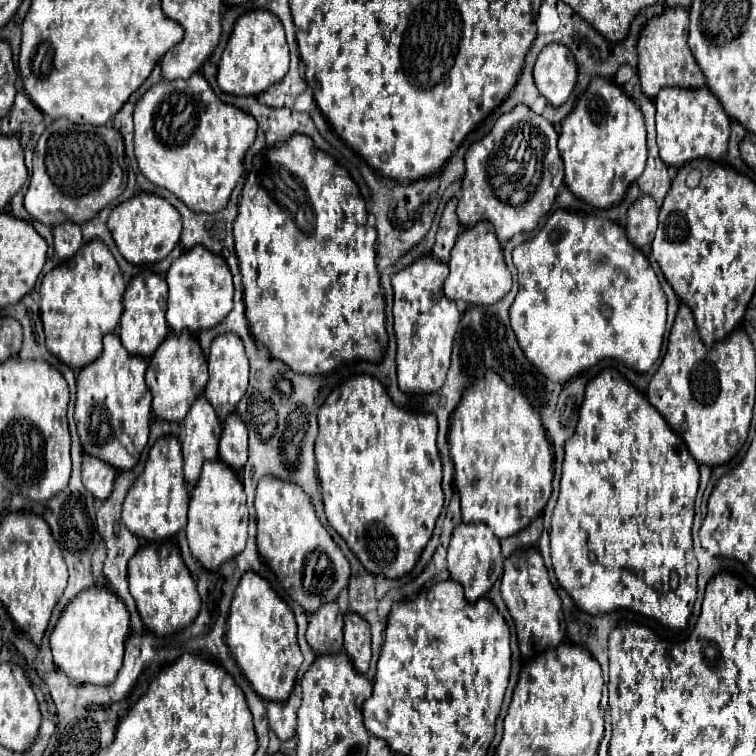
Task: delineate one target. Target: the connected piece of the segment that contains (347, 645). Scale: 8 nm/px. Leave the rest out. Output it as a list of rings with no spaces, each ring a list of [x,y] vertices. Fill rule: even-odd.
[[[356,612],[344,614],[344,650],[358,668],[358,672],[366,674],[370,666],[370,626]]]

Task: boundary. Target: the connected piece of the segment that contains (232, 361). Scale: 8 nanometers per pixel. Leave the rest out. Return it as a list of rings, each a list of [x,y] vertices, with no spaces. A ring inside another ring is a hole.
[[[228,332],[228,334],[214,338],[210,354],[208,354],[208,370],[210,370],[210,380],[206,384],[204,396],[214,406],[218,420],[224,422],[224,418],[236,410],[240,398],[244,396],[248,388],[248,358],[244,354],[244,346],[238,334]]]

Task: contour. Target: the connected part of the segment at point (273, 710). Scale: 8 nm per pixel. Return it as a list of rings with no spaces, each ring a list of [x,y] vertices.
[[[296,690],[290,694],[286,702],[268,702],[268,722],[272,732],[280,740],[288,740],[296,734],[296,720],[298,720],[298,706],[300,706],[300,694]]]

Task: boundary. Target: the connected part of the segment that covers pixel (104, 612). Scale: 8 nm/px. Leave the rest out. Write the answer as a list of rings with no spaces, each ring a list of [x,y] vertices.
[[[104,586],[82,590],[62,612],[52,630],[54,664],[78,684],[110,684],[122,668],[124,642],[130,634],[130,616],[124,602]]]

